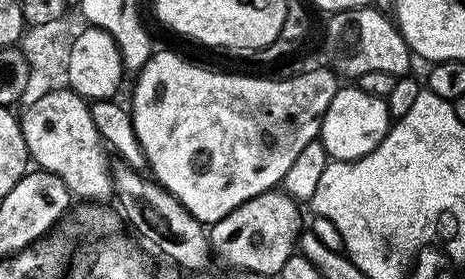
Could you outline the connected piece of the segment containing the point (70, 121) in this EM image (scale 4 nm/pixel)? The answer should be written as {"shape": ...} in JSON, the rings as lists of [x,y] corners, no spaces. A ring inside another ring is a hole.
{"shape":[[[63,89],[46,93],[25,110],[21,112],[20,122],[26,154],[33,162],[34,159],[38,162],[35,164],[41,170],[56,173],[68,185],[71,196],[82,201],[106,201],[115,194],[112,159],[109,159],[108,148],[92,122],[87,100],[80,98],[75,91]]]}

